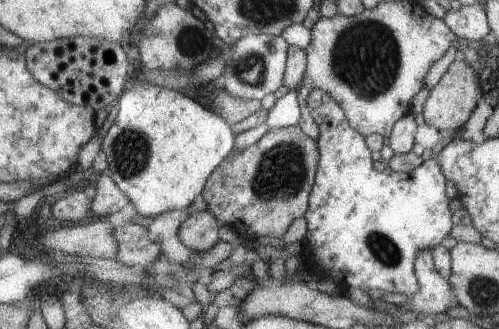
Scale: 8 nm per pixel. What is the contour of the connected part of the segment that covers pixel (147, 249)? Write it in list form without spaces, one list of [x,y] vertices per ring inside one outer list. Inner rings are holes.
[[[131,223],[115,228],[115,240],[119,250],[114,260],[121,264],[140,265],[148,269],[163,256],[161,244],[153,242],[149,230],[139,224]]]

